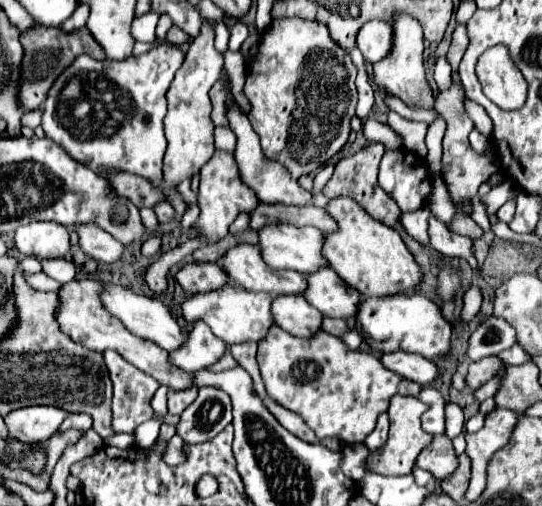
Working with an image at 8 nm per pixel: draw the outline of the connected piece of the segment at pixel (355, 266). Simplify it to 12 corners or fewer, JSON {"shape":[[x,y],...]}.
{"shape":[[332,198],[328,266],[362,296],[422,280],[396,230]]}

